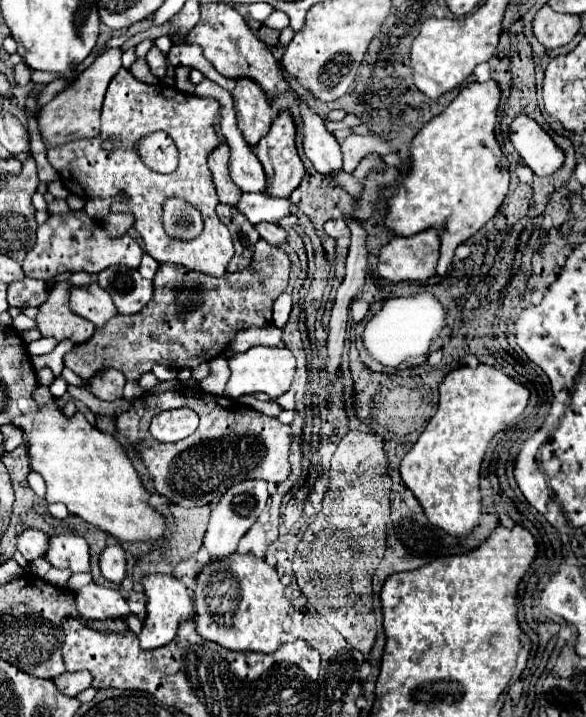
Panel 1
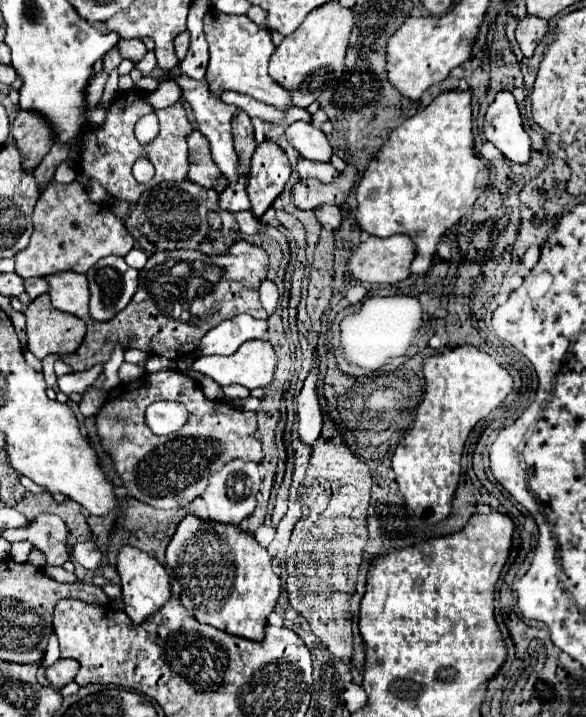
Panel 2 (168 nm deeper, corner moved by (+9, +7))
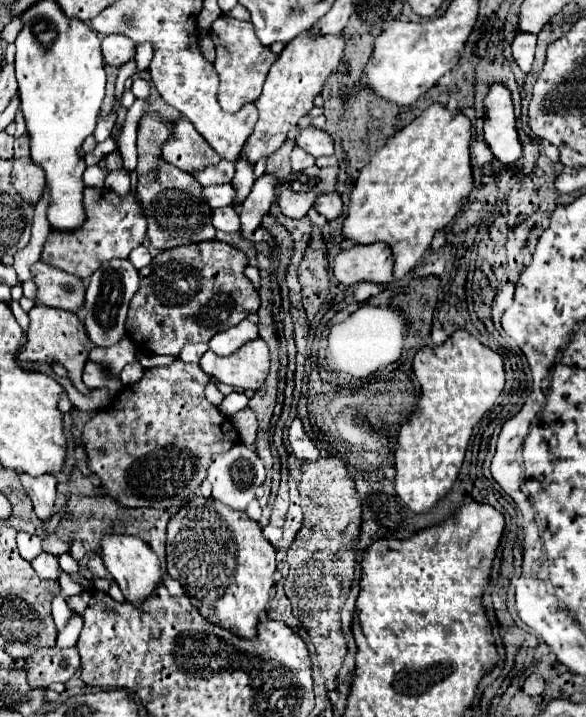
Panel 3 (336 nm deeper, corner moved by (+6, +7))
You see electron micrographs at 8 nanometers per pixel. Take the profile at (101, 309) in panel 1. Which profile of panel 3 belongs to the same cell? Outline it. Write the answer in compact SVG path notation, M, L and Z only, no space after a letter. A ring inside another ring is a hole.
M43 262L31 266L31 276L37 284L37 302L69 312L77 312L83 306L85 284L77 276Z

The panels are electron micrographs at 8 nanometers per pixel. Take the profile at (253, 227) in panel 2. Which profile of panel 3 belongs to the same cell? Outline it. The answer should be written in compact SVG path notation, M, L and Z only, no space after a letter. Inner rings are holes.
M217 208L213 210L213 226L223 232L239 232L241 230L241 218L237 214L237 208Z

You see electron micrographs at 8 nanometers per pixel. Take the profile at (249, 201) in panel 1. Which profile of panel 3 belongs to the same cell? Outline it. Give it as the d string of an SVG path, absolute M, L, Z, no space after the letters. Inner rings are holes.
M219 184L219 186L207 186L203 190L205 200L209 202L211 208L223 208L223 206L233 206L237 202L237 192L233 190L231 184Z

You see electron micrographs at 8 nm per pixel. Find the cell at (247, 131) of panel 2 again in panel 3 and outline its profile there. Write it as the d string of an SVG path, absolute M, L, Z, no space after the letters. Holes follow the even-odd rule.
M245 154L239 156L239 160L235 162L235 178L233 178L233 188L237 190L237 202L243 202L249 192L251 192L251 186L255 182L255 170L253 170L253 164L245 158Z

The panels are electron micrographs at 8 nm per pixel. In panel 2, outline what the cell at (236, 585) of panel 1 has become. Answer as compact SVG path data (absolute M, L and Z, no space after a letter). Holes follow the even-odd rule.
M188 512L180 520L166 548L166 566L172 570L178 584L182 586L180 600L192 600L190 610L198 622L210 624L218 630L226 630L228 634L242 636L254 642L260 642L264 638L266 618L274 610L280 596L280 576L272 570L270 554L254 540L252 534L242 532L240 526L212 522L208 518L200 518Z

